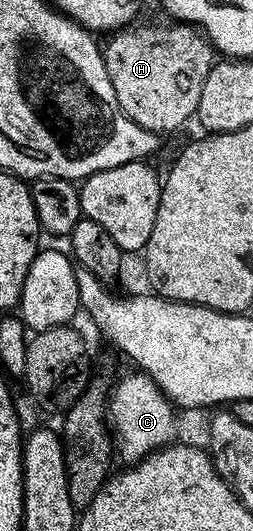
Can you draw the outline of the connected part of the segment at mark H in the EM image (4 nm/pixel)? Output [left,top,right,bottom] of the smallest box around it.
[103,22,215,134]

